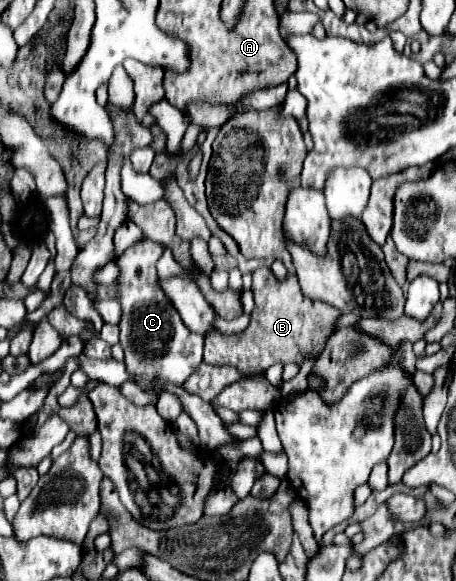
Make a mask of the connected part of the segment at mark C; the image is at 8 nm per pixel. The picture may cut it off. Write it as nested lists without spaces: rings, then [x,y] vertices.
[[[147,236],[127,248],[119,258],[119,278],[117,278],[117,300],[121,304],[121,322],[119,322],[119,344],[125,352],[125,366],[127,372],[133,376],[133,382],[141,386],[149,394],[159,394],[161,386],[181,386],[189,374],[201,364],[203,360],[203,336],[193,334],[181,320],[179,312],[171,304],[171,300],[165,296],[163,288],[159,286],[159,276],[157,276],[157,262],[163,256],[165,248]]]

